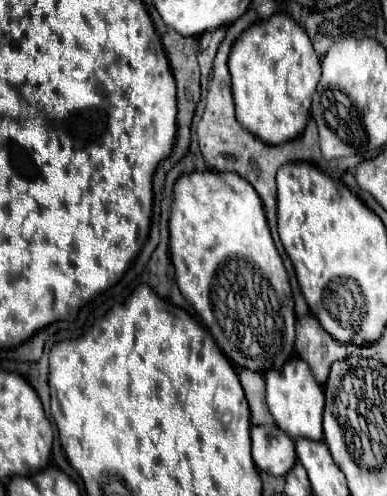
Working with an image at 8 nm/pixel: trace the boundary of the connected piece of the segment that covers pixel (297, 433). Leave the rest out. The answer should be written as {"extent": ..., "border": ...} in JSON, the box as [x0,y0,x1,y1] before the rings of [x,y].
{"extent":[265,359,325,441],"border":[[[291,359],[285,363],[281,371],[269,371],[265,375],[265,397],[267,397],[267,409],[273,415],[275,423],[279,429],[289,433],[289,437],[299,439],[313,439],[321,441],[323,439],[323,405],[325,405],[325,395],[321,385],[315,381],[309,365],[301,359]]]}

